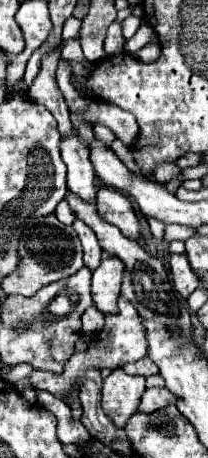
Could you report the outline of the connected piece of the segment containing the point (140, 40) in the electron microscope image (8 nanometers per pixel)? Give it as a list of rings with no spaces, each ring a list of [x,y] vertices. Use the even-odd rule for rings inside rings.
[[[145,22],[145,24],[141,24],[141,28],[137,30],[137,34],[135,34],[135,36],[131,36],[131,38],[127,40],[125,50],[127,50],[129,54],[135,54],[139,48],[143,48],[143,46],[149,42],[151,34],[153,34],[153,28],[151,28],[147,22]]]

